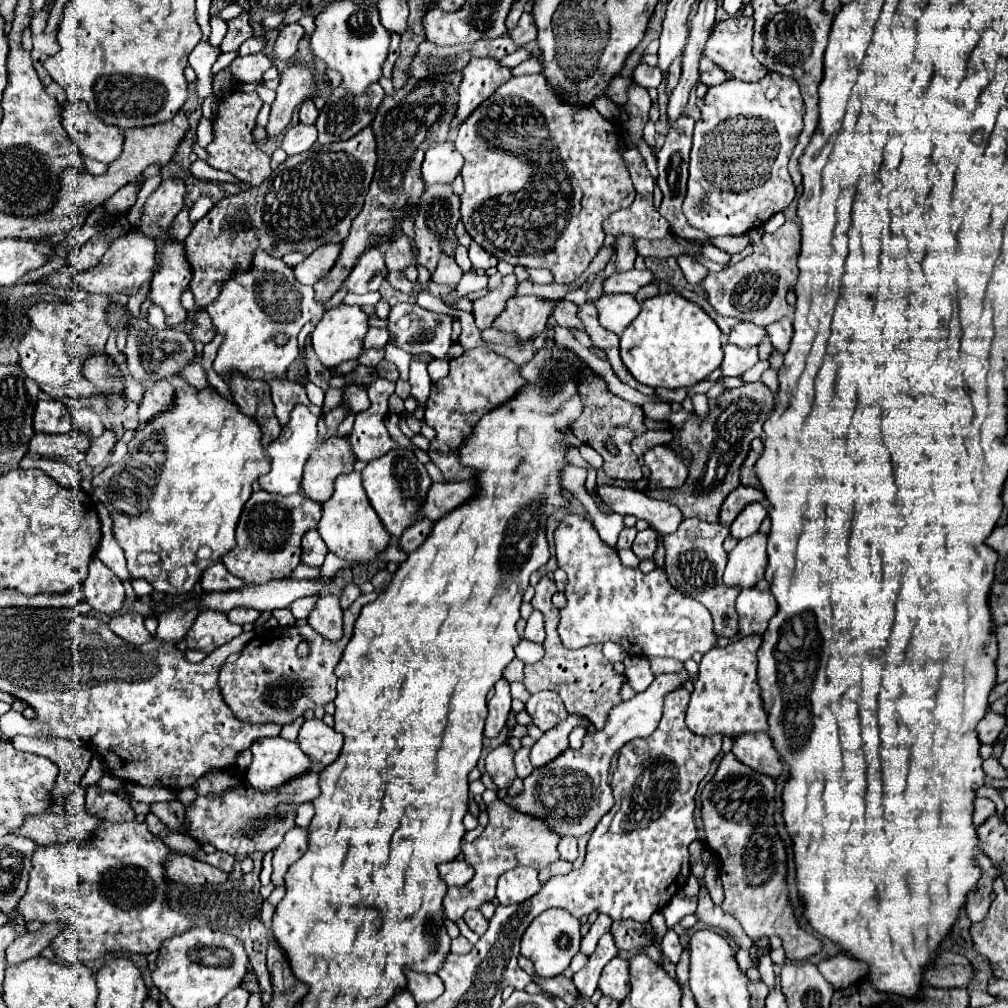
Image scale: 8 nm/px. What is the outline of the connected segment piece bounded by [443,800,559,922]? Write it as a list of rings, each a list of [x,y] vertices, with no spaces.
[[[495,800],[495,802],[499,802],[499,814],[489,812],[489,824],[485,826],[483,834],[469,844],[467,842],[461,844],[461,852],[465,854],[465,862],[475,870],[475,876],[465,886],[449,888],[445,898],[443,898],[445,916],[453,922],[457,922],[469,908],[479,908],[483,902],[493,900],[497,878],[505,870],[511,870],[515,866],[531,866],[531,868],[543,870],[559,858],[559,854],[557,854],[559,836],[549,832],[545,822],[535,820],[527,814],[521,814],[501,800]]]

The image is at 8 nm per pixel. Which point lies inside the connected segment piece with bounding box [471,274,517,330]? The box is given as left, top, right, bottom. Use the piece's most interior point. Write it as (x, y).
(485, 309)

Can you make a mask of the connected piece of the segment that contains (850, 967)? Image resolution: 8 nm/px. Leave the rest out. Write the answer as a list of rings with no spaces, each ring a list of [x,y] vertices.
[[[833,956],[833,958],[821,960],[817,964],[817,968],[825,976],[825,980],[829,980],[837,988],[843,988],[847,984],[855,984],[865,974],[865,966],[853,962],[847,956]]]

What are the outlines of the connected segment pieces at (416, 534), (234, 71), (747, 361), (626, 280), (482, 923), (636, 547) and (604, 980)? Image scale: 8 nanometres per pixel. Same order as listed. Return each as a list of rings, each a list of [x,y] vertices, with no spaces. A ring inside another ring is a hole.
[[[419,520],[417,524],[411,524],[411,528],[407,528],[407,530],[403,532],[403,536],[397,540],[399,548],[401,548],[405,554],[413,552],[415,548],[419,548],[419,546],[423,544],[423,540],[425,540],[427,534],[429,534],[429,530],[431,530],[431,522],[429,522],[429,520]]]
[[[249,54],[249,56],[237,56],[229,64],[229,74],[235,84],[255,84],[261,80],[263,72],[273,66],[271,58],[265,54]]]
[[[722,334],[722,349],[724,352],[723,364],[721,364],[723,376],[741,376],[745,370],[749,370],[759,360],[755,346],[747,350],[737,348],[727,342],[725,334]]]
[[[629,270],[625,274],[613,274],[605,280],[603,292],[611,294],[635,294],[639,288],[651,284],[655,280],[655,274],[651,270]]]
[[[469,910],[465,916],[463,916],[463,920],[467,922],[467,926],[473,930],[473,932],[477,932],[479,936],[487,930],[487,926],[489,926],[489,922],[483,918],[483,914],[479,912],[479,910]]]
[[[647,528],[643,532],[637,532],[637,538],[633,542],[633,552],[639,560],[645,560],[645,558],[653,558],[655,550],[657,550],[657,538],[659,534],[653,530],[653,528]]]
[[[613,958],[601,972],[599,990],[603,996],[613,1000],[623,1000],[629,994],[629,966],[627,960]]]

